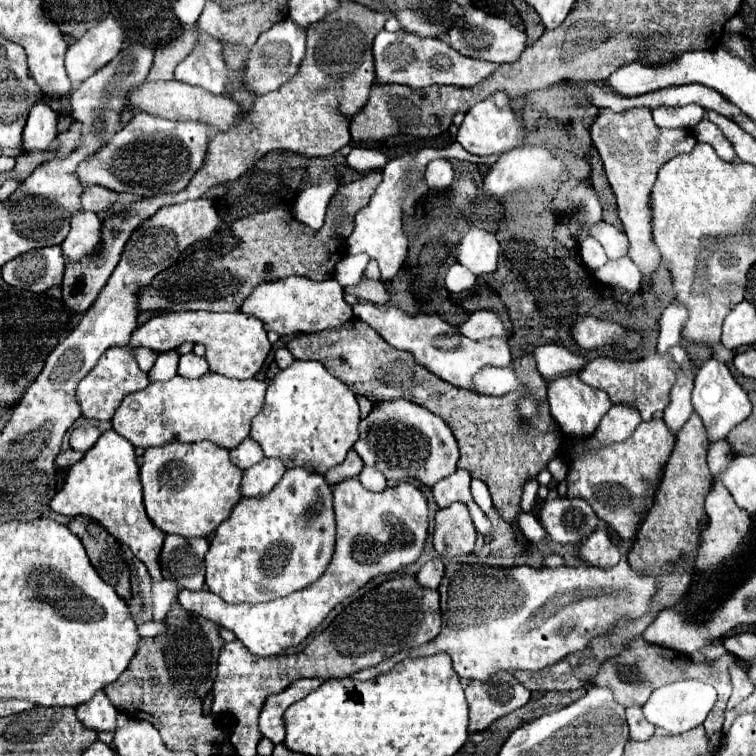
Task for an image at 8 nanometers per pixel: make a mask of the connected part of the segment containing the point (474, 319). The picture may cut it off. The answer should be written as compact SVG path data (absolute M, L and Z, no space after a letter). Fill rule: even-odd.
M489 310L473 312L471 318L459 326L459 332L463 336L471 338L471 340L483 340L483 338L489 338L489 336L507 338L501 320L493 312L489 312Z

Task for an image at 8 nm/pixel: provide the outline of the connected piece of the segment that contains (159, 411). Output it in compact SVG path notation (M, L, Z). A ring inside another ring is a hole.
M205 374L189 380L175 376L167 382L151 382L145 390L127 394L111 424L113 430L137 448L165 446L169 442L209 440L227 450L239 446L251 430L251 420L263 406L267 384L255 378L231 380L219 374Z

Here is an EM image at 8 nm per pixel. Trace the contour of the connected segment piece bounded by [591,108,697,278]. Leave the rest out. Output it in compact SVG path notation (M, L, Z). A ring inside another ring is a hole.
M601 108L591 124L591 140L603 160L607 180L617 196L619 218L629 238L629 258L637 264L643 278L651 278L659 268L661 258L657 256L657 248L653 248L649 232L649 192L657 178L657 170L667 160L693 150L697 144L695 134L683 128L659 128L647 108L631 108L625 112Z

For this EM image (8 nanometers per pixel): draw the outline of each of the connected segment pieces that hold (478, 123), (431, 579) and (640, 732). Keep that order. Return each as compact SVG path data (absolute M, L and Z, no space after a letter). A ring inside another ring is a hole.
M491 98L475 104L465 114L465 120L463 120L463 124L459 126L459 132L457 132L457 142L467 152L477 154L477 156L503 154L503 152L509 152L509 150L513 150L517 146L523 146L525 140L527 140L527 132L525 132L523 120L509 106L499 108Z
M431 560L431 562L427 562L427 564L419 570L419 574L417 574L417 584L419 584L421 588L437 590L437 586L439 586L439 582L441 582L441 578L443 578L443 570L445 570L445 566L443 566L441 560Z
M637 706L627 708L627 724L629 724L631 736L635 740L647 740L655 732L655 726L645 720L641 708L637 708Z

